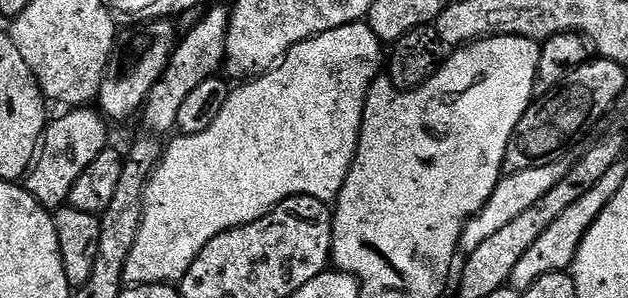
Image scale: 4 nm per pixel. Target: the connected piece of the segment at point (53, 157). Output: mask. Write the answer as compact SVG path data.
M73 107L63 113L58 121L48 122L39 156L23 181L24 189L50 211L56 211L68 202L75 179L79 179L79 175L83 175L89 164L110 144L110 126L96 108Z

